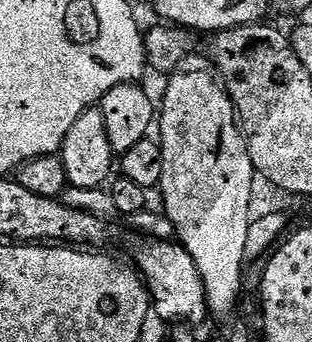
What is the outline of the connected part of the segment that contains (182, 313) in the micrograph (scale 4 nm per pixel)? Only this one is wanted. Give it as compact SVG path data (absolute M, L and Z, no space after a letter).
M128 236L124 240L124 248L132 255L131 263L148 288L155 315L157 312L164 320L176 320L172 322L179 322L184 326L197 326L210 316L202 274L198 274L198 266L194 266L194 258L190 258L187 250L178 242L169 240Z

